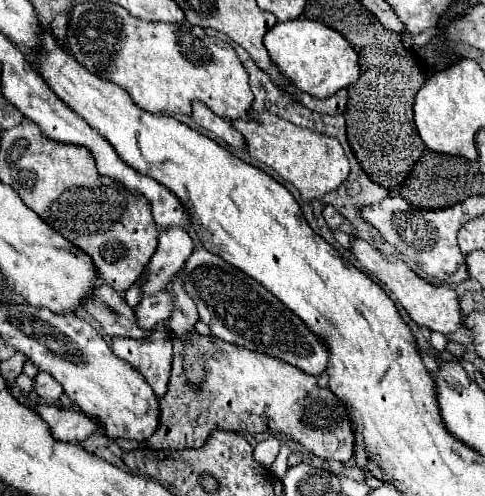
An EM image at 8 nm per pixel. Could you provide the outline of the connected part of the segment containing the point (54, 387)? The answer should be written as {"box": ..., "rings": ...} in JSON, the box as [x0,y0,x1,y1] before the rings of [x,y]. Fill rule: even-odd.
{"box":[35,371,63,401],"rings":[[[39,371],[35,377],[35,393],[47,401],[57,401],[63,395],[63,387],[45,371]]]}

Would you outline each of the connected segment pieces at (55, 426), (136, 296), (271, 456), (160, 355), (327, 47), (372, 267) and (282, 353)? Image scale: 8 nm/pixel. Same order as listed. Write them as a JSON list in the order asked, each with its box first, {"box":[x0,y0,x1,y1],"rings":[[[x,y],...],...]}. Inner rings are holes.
[{"box":[35,403,101,443],"rings":[[[41,403],[35,407],[35,413],[49,425],[51,435],[57,437],[57,441],[79,443],[91,433],[101,433],[99,423],[83,415],[81,411],[71,411],[71,409],[61,409],[57,405]]]},{"box":[125,281,143,309],"rings":[[[135,281],[135,285],[131,285],[131,289],[125,293],[125,303],[135,309],[143,299],[143,293],[141,293],[141,287],[139,287],[139,281]]]},{"box":[254,436,281,469],"rings":[[[270,436],[268,439],[260,442],[254,448],[254,457],[256,461],[266,469],[271,467],[271,463],[275,461],[277,453],[281,449],[281,443],[275,439],[274,436]]]},{"box":[111,331,173,397],"rings":[[[155,331],[147,339],[113,337],[111,349],[117,357],[131,363],[147,379],[157,397],[165,395],[173,359],[173,343],[169,333]]]},{"box":[265,19,359,97],"rings":[[[311,19],[275,23],[275,27],[265,35],[265,47],[279,71],[289,77],[293,85],[313,97],[331,97],[337,89],[349,87],[359,79],[359,55],[341,33],[323,23]]]},{"box":[351,237,461,335],"rings":[[[351,237],[351,251],[355,255],[355,259],[369,269],[393,295],[395,299],[403,305],[403,309],[409,313],[409,317],[419,325],[419,327],[427,327],[431,331],[439,331],[443,335],[455,331],[461,327],[461,309],[457,303],[457,293],[451,287],[445,285],[431,285],[425,279],[421,279],[417,273],[413,273],[413,269],[399,257],[395,255],[383,255],[379,253],[371,243],[361,241]]]},{"box":[179,243,329,377],"rings":[[[197,243],[193,255],[179,275],[185,279],[185,291],[195,301],[201,321],[209,325],[211,333],[221,341],[271,355],[315,377],[327,369],[329,353],[325,347],[321,347],[321,341],[313,337],[305,323],[301,323],[301,319],[295,317],[275,295],[237,267],[205,251]]]}]

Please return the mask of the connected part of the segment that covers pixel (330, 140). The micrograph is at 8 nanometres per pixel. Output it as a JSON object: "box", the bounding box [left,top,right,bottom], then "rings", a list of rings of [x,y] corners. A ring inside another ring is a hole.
{"box":[233,113,349,201],"rings":[[[265,113],[265,119],[237,119],[233,121],[233,125],[243,133],[249,155],[273,167],[285,181],[293,183],[305,201],[321,199],[323,195],[335,191],[349,175],[349,161],[335,137],[293,125],[291,121],[281,119],[273,113]]]}

